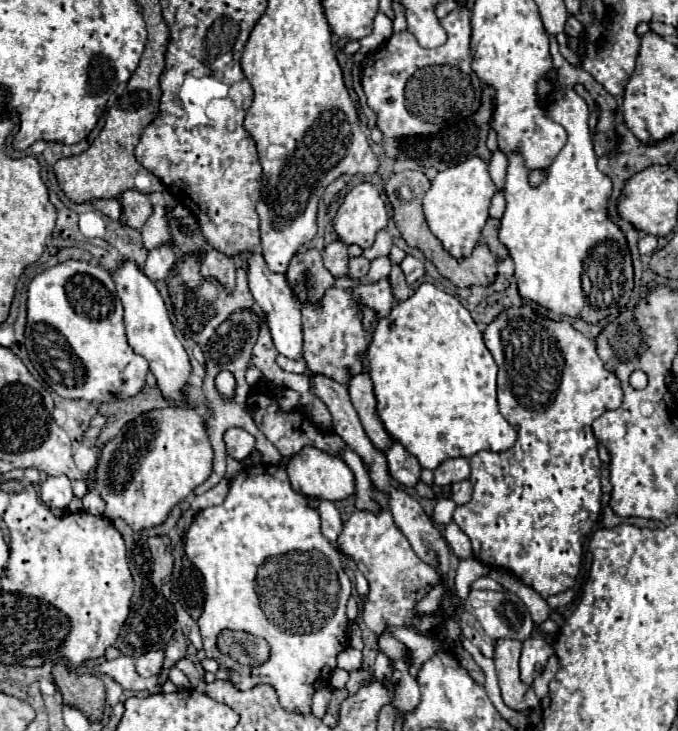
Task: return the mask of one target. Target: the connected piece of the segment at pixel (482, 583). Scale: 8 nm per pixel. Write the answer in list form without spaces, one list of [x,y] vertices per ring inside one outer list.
[[[488,576],[478,578],[478,580],[472,584],[472,590],[496,590],[496,592],[508,592],[506,588],[502,588],[496,580],[492,580],[492,578],[488,578]]]

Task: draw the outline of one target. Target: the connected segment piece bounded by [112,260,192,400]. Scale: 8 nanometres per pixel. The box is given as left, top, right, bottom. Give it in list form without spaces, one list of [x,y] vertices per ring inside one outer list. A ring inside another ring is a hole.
[[[124,260],[112,274],[112,278],[116,284],[116,294],[124,306],[124,328],[132,350],[148,360],[162,394],[170,400],[182,400],[184,398],[182,390],[188,382],[192,368],[182,342],[174,334],[174,326],[168,318],[168,310],[158,288],[150,278],[146,278],[146,274],[134,260]]]

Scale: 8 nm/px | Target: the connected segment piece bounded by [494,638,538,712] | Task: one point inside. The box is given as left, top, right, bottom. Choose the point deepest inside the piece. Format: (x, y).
(516, 694)

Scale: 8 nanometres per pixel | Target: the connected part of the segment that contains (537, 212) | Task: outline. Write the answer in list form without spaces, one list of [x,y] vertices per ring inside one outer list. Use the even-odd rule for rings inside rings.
[[[566,88],[556,94],[546,114],[568,132],[568,142],[546,168],[546,180],[538,186],[530,184],[530,170],[526,170],[522,154],[518,154],[518,150],[510,152],[504,184],[506,212],[502,216],[500,238],[514,260],[514,278],[522,298],[546,306],[562,316],[582,316],[588,322],[598,322],[604,318],[612,320],[632,296],[632,260],[622,232],[616,224],[608,222],[606,202],[612,192],[612,182],[596,168],[596,154],[588,130],[588,106],[572,88]]]

